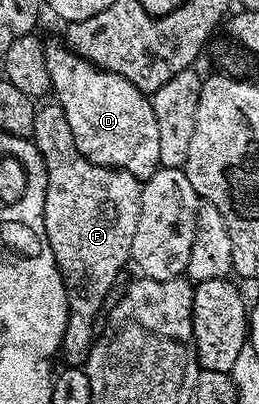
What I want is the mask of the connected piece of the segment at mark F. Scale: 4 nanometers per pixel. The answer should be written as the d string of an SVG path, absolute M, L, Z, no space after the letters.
M56 104L43 105L37 106L31 140L43 156L47 176L43 220L69 301L67 328L60 353L63 358L65 354L70 367L77 368L89 357L89 349L95 341L93 325L97 317L98 322L102 317L121 269L130 265L143 182L131 176L131 172L100 166L84 158L79 148L75 148L75 136L71 136L71 124L67 124L63 108Z

